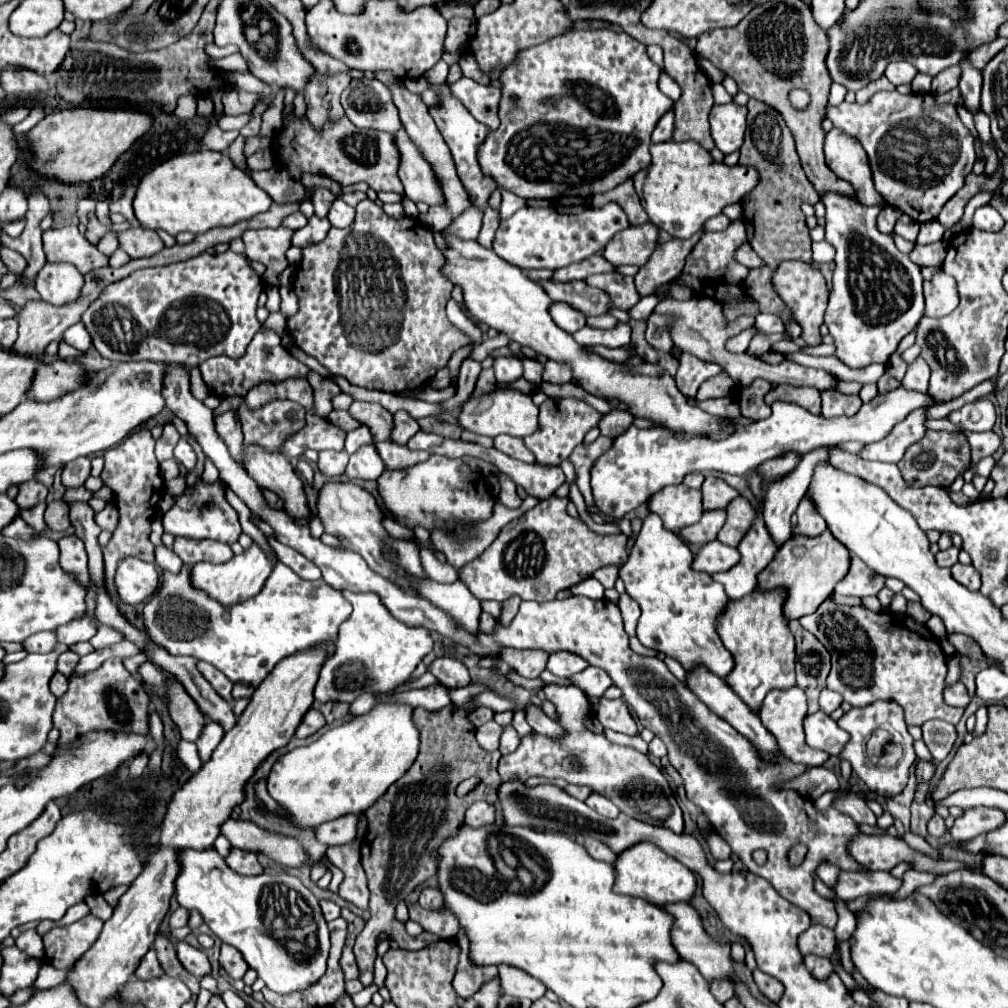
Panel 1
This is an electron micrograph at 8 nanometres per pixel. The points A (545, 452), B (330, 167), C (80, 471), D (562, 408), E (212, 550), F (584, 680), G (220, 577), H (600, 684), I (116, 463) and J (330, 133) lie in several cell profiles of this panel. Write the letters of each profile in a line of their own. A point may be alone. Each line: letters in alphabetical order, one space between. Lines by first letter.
A D
B J
C
E
F H
G
I

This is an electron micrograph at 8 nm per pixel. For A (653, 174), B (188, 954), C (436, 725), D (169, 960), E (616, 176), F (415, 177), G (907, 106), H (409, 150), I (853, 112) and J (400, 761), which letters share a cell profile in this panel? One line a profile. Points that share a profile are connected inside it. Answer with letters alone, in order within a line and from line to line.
A
B
C
D
E
F H
G I
J

